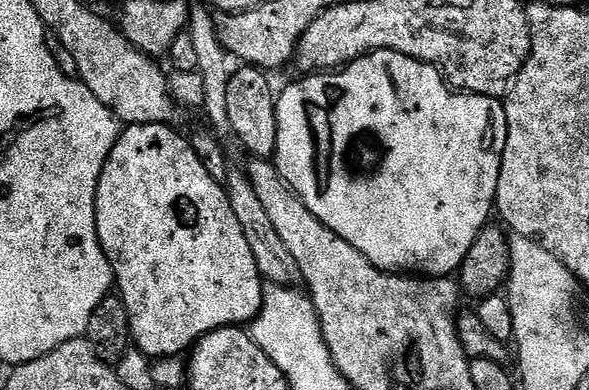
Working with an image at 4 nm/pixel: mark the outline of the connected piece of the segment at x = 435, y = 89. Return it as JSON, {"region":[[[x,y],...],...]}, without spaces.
{"region":[[[371,51],[352,63],[345,64],[336,73],[309,73],[298,83],[293,83],[285,92],[276,96],[277,104],[277,149],[275,162],[277,171],[294,193],[347,245],[359,249],[369,263],[383,271],[393,273],[393,263],[401,263],[401,273],[412,273],[416,267],[425,267],[425,247],[466,247],[475,245],[477,234],[484,231],[490,222],[497,201],[497,186],[501,172],[503,149],[507,145],[507,117],[505,105],[492,95],[470,95],[458,93],[450,88],[445,76],[434,64],[407,57],[398,51]]]}

